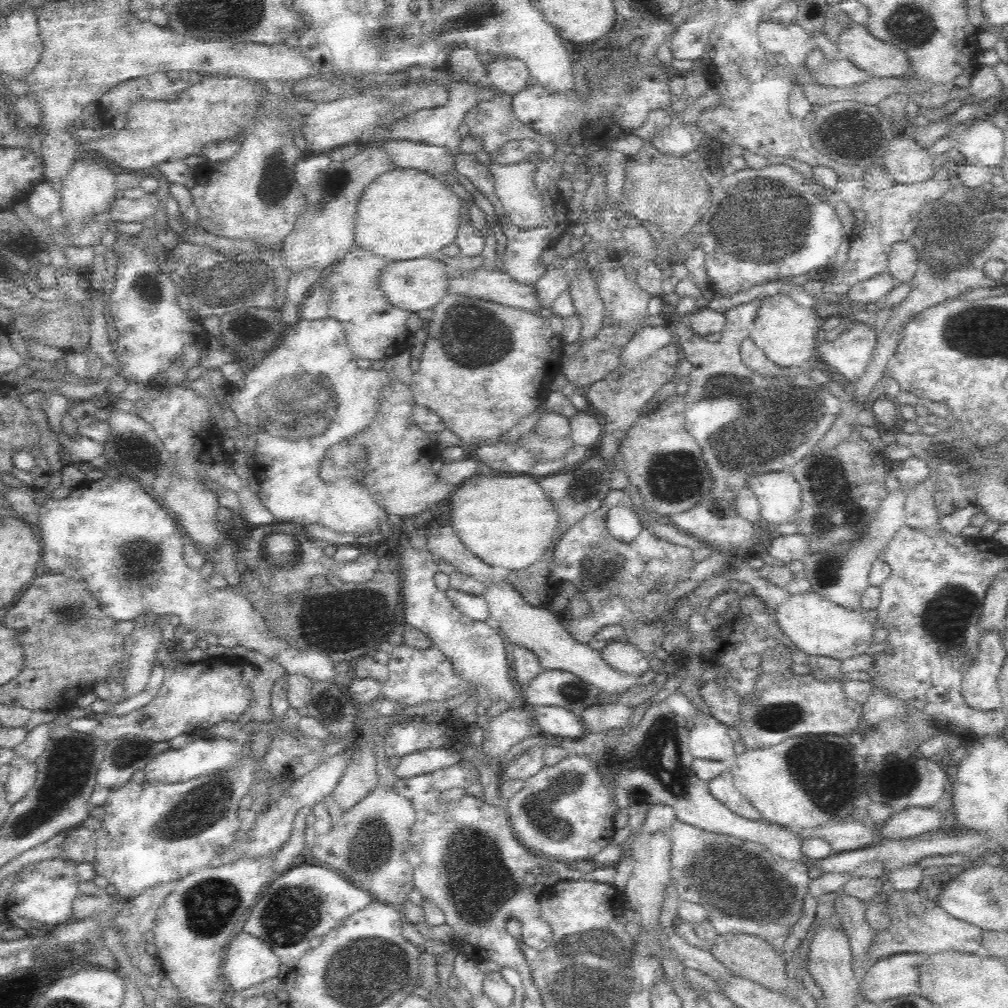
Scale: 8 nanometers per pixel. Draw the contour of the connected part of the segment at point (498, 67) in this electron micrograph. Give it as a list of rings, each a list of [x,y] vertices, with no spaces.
[[[492,56],[494,61],[486,67],[493,89],[514,95],[531,81],[527,65],[522,61],[504,56]]]

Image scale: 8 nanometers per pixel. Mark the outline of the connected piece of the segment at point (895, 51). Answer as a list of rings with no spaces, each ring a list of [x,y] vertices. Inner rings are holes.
[[[865,25],[846,26],[835,44],[838,47],[837,56],[852,62],[869,76],[910,75],[910,59],[906,52],[872,37]]]

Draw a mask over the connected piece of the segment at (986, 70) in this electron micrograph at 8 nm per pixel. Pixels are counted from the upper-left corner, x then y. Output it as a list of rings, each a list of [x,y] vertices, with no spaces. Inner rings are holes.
[[[977,66],[968,86],[970,101],[984,105],[984,102],[993,96],[1004,96],[1003,91],[1004,86],[993,66]]]

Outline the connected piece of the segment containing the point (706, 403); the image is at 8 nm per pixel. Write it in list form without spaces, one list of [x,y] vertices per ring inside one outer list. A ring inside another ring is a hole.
[[[752,300],[752,302],[747,302],[746,304],[741,304],[740,306],[735,306],[734,308],[730,308],[730,310],[727,310],[725,312],[725,324],[721,330],[721,339],[718,342],[705,341],[704,337],[696,334],[686,321],[684,321],[684,324],[678,324],[678,326],[674,328],[674,332],[672,332],[673,334],[676,334],[674,338],[678,338],[675,342],[680,347],[680,350],[683,351],[684,358],[692,363],[692,370],[689,377],[686,378],[688,389],[684,398],[685,427],[686,430],[696,438],[698,446],[702,448],[704,460],[706,460],[706,464],[708,464],[708,469],[710,470],[710,476],[712,476],[712,490],[710,490],[710,494],[708,494],[704,500],[700,500],[694,508],[690,508],[690,510],[681,513],[676,512],[676,514],[672,514],[670,518],[672,518],[672,522],[674,522],[672,526],[678,526],[680,530],[686,530],[684,533],[690,536],[696,536],[696,538],[700,538],[702,542],[712,544],[712,546],[716,546],[716,548],[720,548],[722,551],[724,551],[724,548],[748,548],[754,544],[753,530],[755,524],[741,518],[738,515],[738,511],[736,511],[736,505],[734,505],[736,504],[737,493],[741,489],[749,488],[748,474],[764,474],[764,472],[770,472],[770,462],[774,462],[774,468],[780,468],[780,472],[791,472],[790,466],[794,466],[794,462],[798,462],[800,458],[804,458],[804,454],[814,451],[814,446],[817,446],[817,443],[824,434],[828,432],[828,428],[832,426],[832,422],[836,420],[836,416],[838,416],[841,410],[840,399],[836,398],[836,396],[832,396],[832,394],[828,392],[826,386],[816,384],[816,382],[808,376],[808,372],[796,372],[794,369],[794,371],[788,371],[788,374],[784,374],[784,376],[768,378],[768,376],[754,372],[754,370],[748,368],[744,364],[744,361],[741,359],[740,345],[745,338],[749,337],[749,331],[753,328],[753,322],[758,314],[760,305],[758,300]]]

